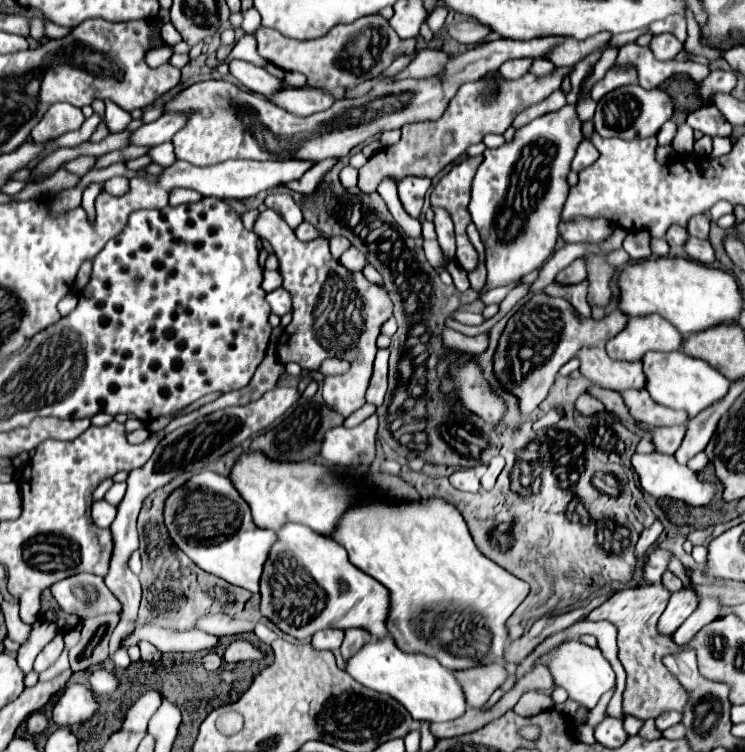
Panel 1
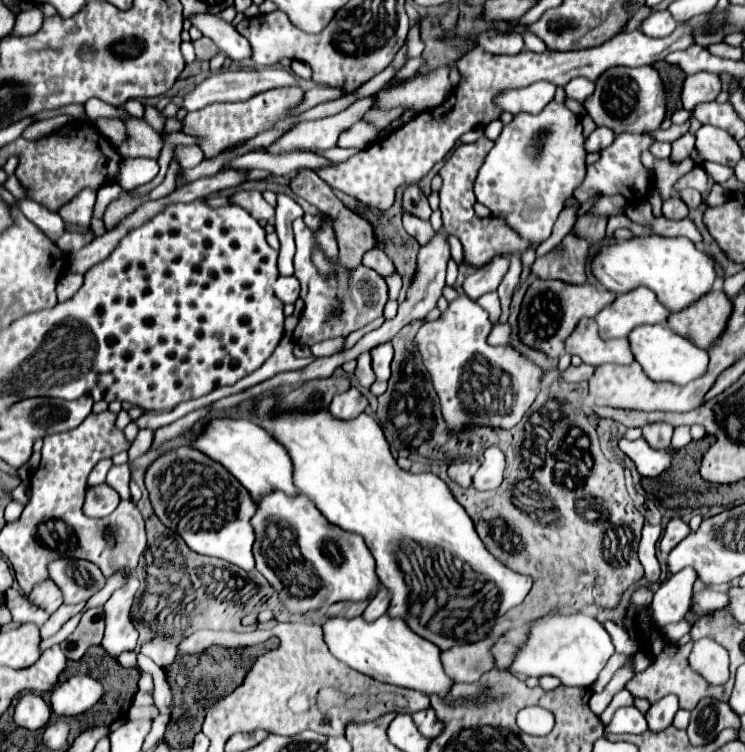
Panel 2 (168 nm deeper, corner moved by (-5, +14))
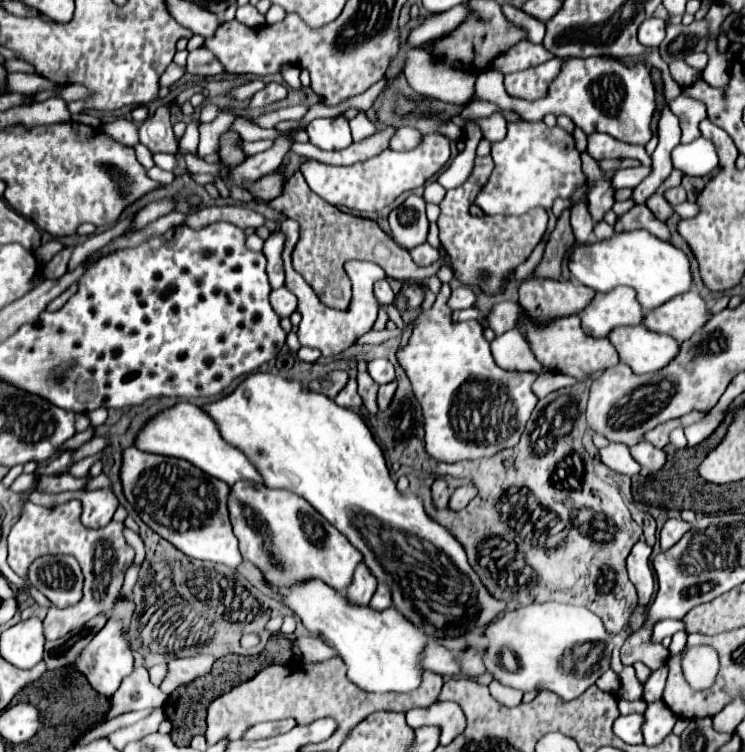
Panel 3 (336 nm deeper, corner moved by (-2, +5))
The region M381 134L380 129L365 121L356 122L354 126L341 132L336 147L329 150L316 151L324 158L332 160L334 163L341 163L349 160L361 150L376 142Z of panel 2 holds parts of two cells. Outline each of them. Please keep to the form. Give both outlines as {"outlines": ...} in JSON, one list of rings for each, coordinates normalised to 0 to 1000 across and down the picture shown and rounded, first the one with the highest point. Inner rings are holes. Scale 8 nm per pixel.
{"outlines":[[[[490,161],[478,162],[475,168],[470,168],[468,172],[458,176],[451,189],[451,195],[462,198],[485,195],[490,198],[501,189],[505,189],[510,178],[510,172],[499,165]]],[[[474,195],[474,197],[443,197],[442,199],[432,199],[432,201],[424,201],[424,205],[430,205],[435,210],[439,210],[442,213],[446,213],[448,217],[458,217],[468,213],[471,207],[477,207],[477,205],[481,205],[481,202],[485,202],[485,199],[489,199],[485,195]]]]}

